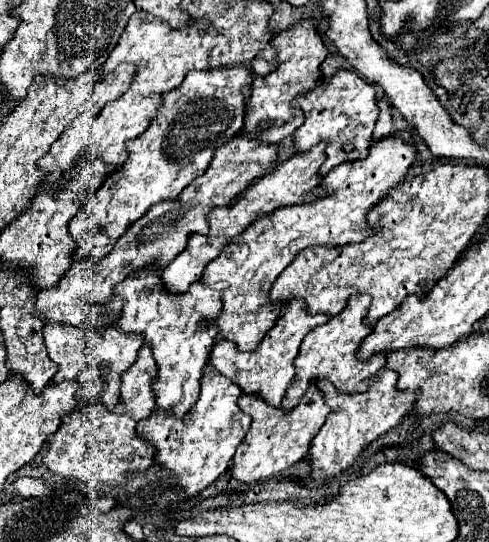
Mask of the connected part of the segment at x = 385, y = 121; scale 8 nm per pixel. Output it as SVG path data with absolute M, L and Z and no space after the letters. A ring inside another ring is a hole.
M383 99L377 101L379 105L379 121L377 121L377 127L375 127L375 133L373 133L373 139L381 139L383 135L391 135L393 133L393 117L391 117L391 105Z

